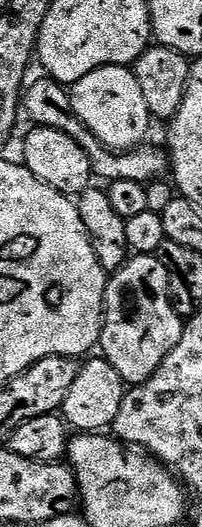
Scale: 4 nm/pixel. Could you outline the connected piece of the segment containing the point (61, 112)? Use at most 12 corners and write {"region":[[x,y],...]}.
{"region":[[32,80],[21,109],[89,155],[96,178],[147,185],[169,173],[162,148],[106,149],[69,111],[58,81]]}

